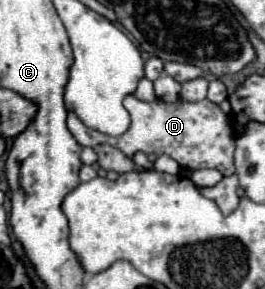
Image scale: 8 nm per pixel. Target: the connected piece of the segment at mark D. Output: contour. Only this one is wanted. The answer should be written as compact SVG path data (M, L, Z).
M126 96L124 106L130 112L132 124L120 138L110 138L106 134L90 130L72 112L68 114L68 128L74 134L74 138L78 140L78 144L82 144L82 146L110 144L114 148L120 148L126 156L132 156L138 150L142 150L146 154L168 154L180 166L190 168L190 170L216 168L224 176L234 174L234 130L228 122L228 116L214 102L210 102L210 100L200 100L200 102L176 100L174 104L168 104L162 100L142 102L136 96Z

